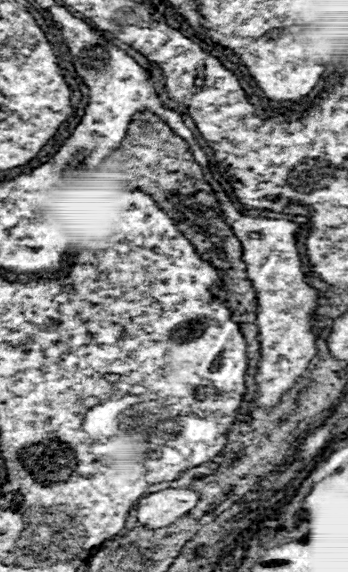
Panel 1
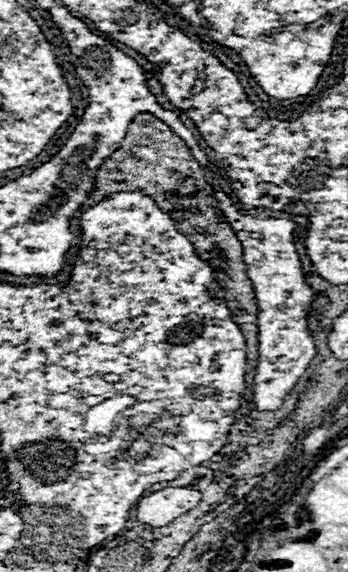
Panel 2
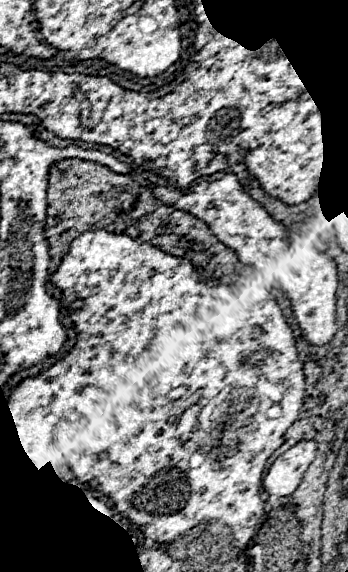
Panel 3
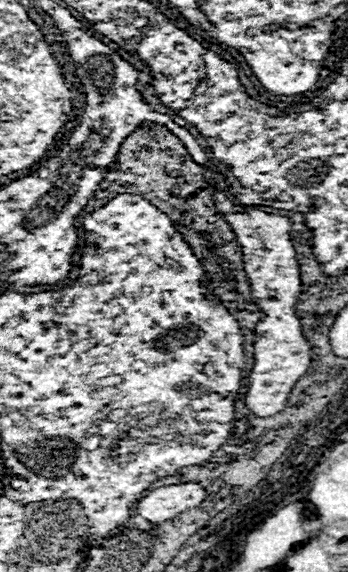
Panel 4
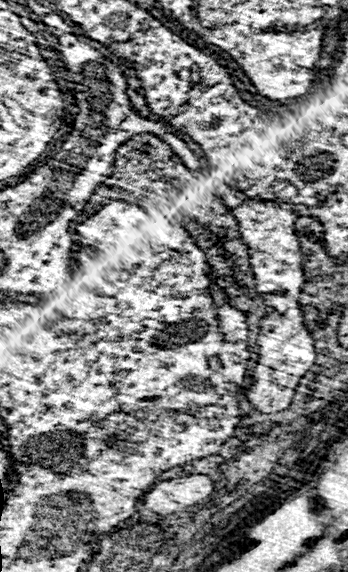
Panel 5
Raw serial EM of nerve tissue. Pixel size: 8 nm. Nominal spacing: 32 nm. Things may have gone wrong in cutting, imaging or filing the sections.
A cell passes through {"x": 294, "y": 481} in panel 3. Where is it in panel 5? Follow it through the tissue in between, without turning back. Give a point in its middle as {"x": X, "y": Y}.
{"x": 169, "y": 498}

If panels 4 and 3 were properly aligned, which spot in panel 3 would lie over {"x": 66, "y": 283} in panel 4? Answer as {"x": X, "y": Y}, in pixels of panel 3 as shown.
{"x": 73, "y": 345}

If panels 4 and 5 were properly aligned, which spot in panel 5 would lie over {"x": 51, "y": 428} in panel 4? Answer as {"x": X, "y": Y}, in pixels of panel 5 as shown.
{"x": 58, "y": 423}

